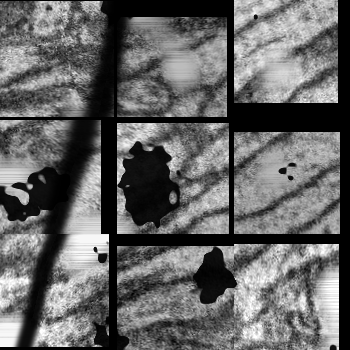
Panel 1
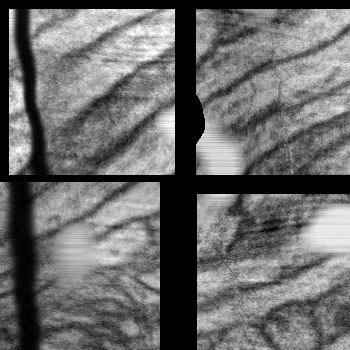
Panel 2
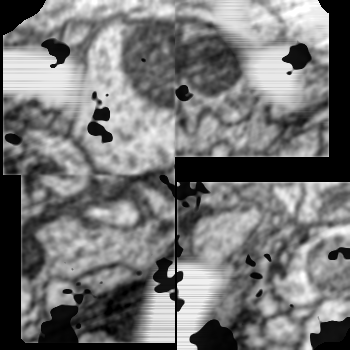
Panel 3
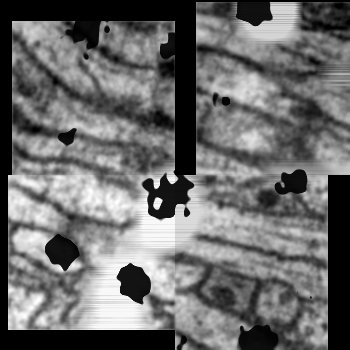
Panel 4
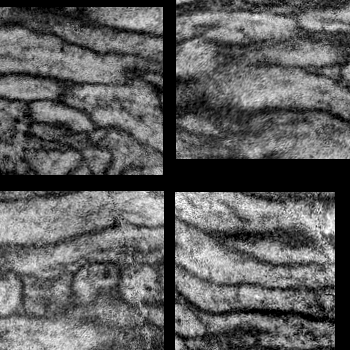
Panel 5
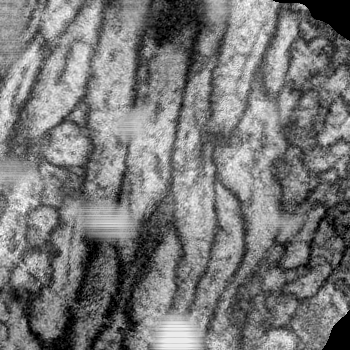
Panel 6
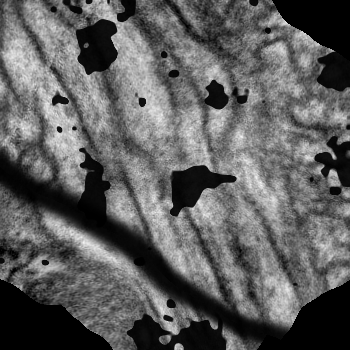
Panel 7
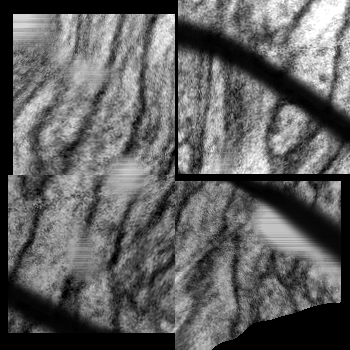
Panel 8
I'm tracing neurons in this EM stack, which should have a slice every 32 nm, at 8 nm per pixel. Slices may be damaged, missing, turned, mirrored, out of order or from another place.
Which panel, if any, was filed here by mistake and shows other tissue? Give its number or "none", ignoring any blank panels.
3

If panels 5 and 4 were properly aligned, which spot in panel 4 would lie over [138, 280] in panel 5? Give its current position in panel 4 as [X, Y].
[317, 316]

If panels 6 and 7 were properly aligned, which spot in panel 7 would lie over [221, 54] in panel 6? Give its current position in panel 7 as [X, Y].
[249, 280]

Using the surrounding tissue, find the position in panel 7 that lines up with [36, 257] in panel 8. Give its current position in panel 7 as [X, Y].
[119, 74]

